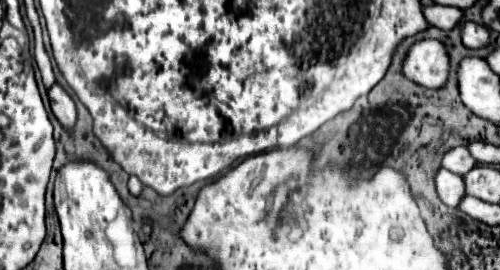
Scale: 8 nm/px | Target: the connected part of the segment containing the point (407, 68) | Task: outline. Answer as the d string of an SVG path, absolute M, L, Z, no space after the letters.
M438 40L416 42L404 60L404 74L426 88L442 88L450 74L450 56L446 46Z

